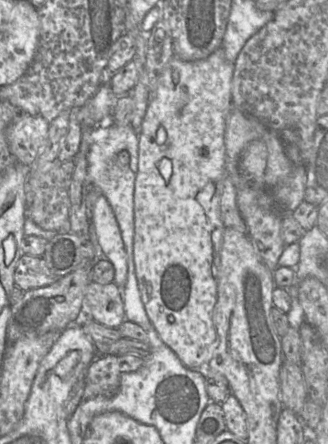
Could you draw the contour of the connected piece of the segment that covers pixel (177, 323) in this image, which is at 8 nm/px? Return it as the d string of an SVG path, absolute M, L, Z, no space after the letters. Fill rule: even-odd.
M222 47L202 60L183 61L177 57L173 57L161 75L155 93L151 95L151 100L139 130L138 169L134 183L134 270L142 303L154 329L163 343L190 369L199 369L207 366L217 340L212 312L217 301L218 269L224 232L220 213L220 197L223 180L228 176L225 169L224 133L228 114L233 108L231 92L233 73L234 63L226 59Z

